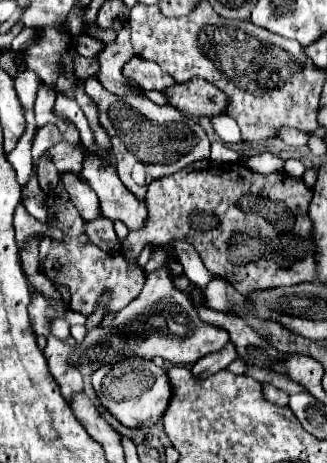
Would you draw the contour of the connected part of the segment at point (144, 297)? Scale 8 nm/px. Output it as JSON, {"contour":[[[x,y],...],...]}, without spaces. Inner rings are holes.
{"contour":[[[159,268],[147,274],[147,282],[141,294],[117,312],[115,320],[109,324],[107,334],[93,328],[83,344],[77,344],[73,352],[73,364],[81,368],[83,376],[93,374],[97,368],[109,362],[119,362],[125,356],[155,358],[161,356],[175,364],[195,364],[199,358],[219,352],[229,342],[229,332],[221,326],[207,324],[197,316],[191,300],[179,292],[169,274]]]}

